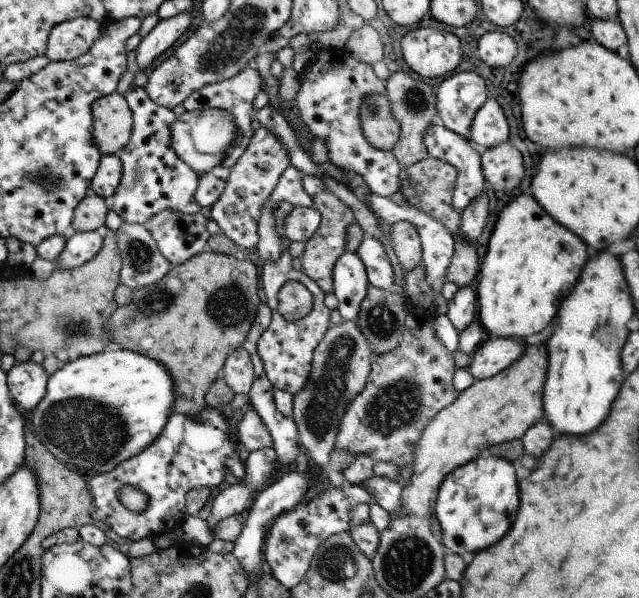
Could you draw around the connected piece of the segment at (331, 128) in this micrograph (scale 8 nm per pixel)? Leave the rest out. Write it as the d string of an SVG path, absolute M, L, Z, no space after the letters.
M322 48L314 54L309 67L301 73L299 82L300 90L294 99L296 113L314 139L324 140L325 145L328 146L329 162L340 170L360 174L375 195L390 198L398 192L401 180L399 162L390 150L378 150L372 147L362 129L361 111L364 99L369 94L385 94L385 87L376 73L373 73L371 65L363 63L342 48Z

